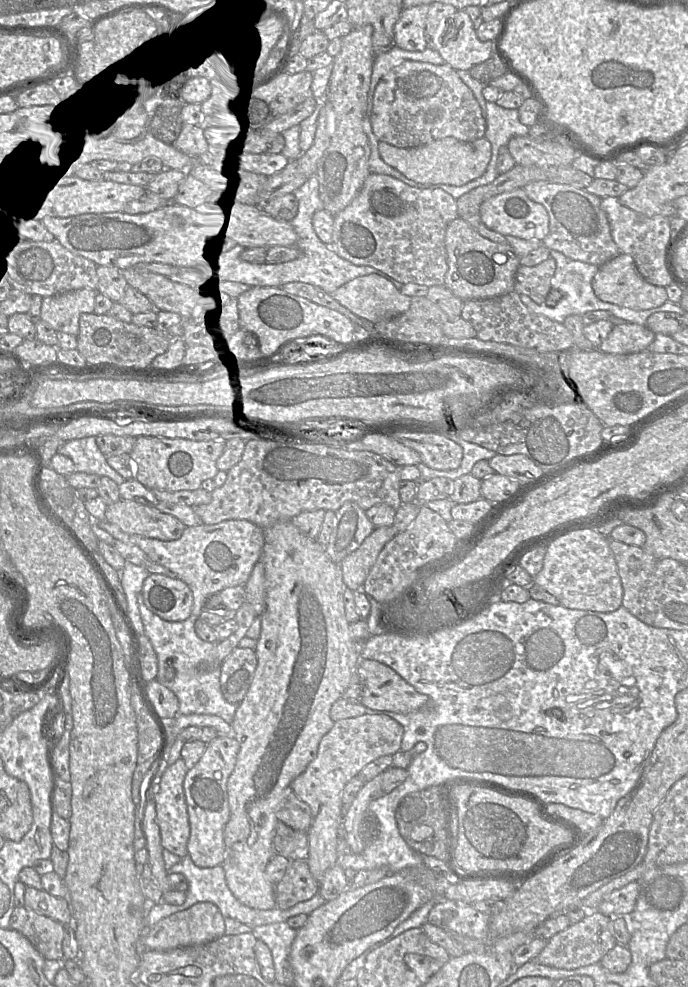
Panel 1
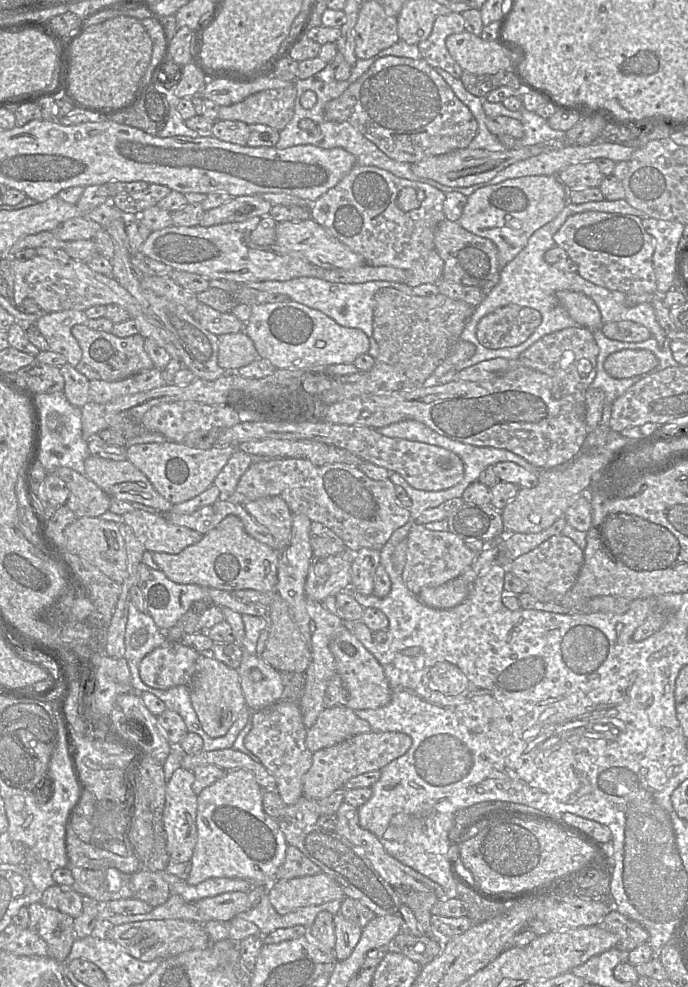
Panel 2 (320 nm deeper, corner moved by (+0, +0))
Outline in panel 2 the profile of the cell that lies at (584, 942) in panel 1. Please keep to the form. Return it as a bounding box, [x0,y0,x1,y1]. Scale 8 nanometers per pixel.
[597,907,649,952]

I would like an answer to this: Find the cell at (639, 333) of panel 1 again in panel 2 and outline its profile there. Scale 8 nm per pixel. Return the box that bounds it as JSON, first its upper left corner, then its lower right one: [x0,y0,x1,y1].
[604,349,658,379]

